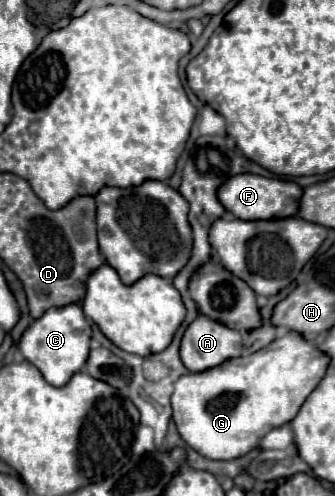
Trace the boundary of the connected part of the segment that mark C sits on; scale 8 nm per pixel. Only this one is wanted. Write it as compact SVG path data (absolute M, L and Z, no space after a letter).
M72 303L66 307L48 309L40 319L36 319L24 331L18 349L32 365L40 369L40 373L50 385L62 387L66 385L66 381L70 381L74 373L78 373L84 367L86 357L90 353L90 337L92 337L92 329L82 313L82 307L78 303Z

